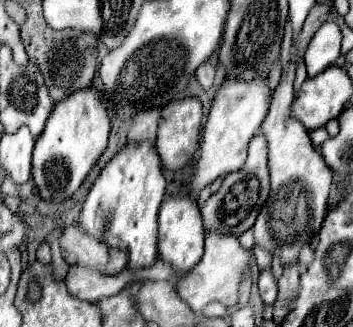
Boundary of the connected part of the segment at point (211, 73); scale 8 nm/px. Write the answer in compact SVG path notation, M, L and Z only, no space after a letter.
M207 61L205 65L201 65L201 67L195 71L195 75L197 75L197 81L203 85L203 89L207 91L207 89L213 85L213 77L215 77L215 65L213 65L211 61Z

